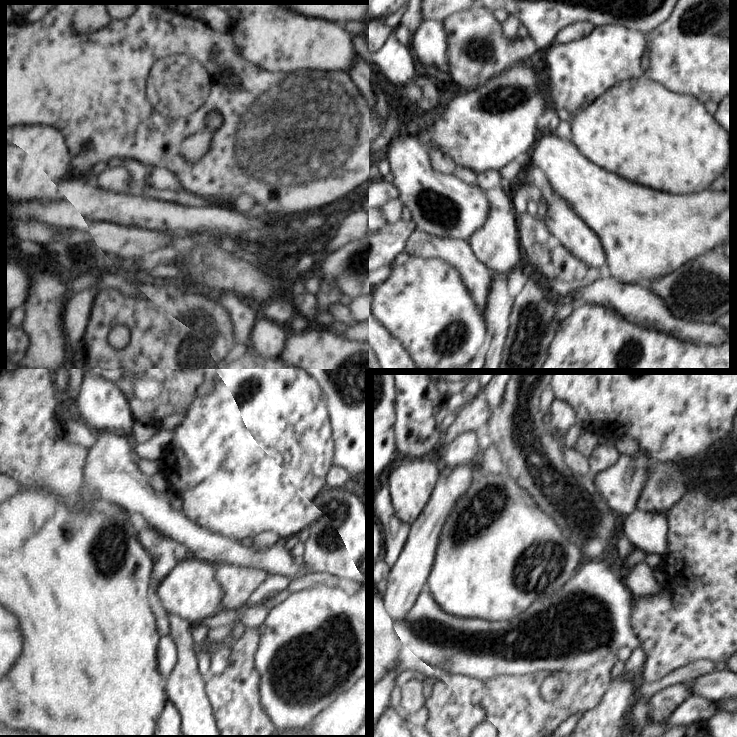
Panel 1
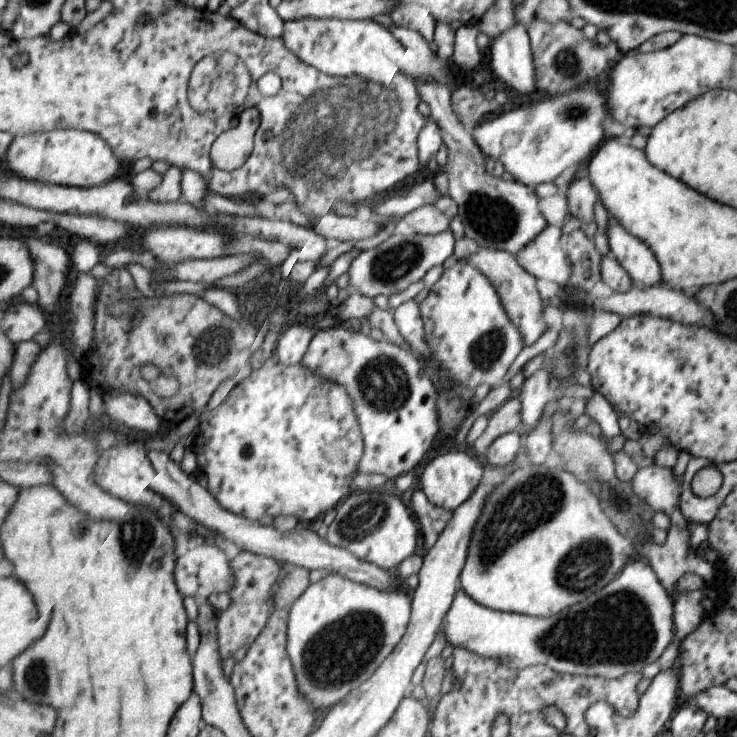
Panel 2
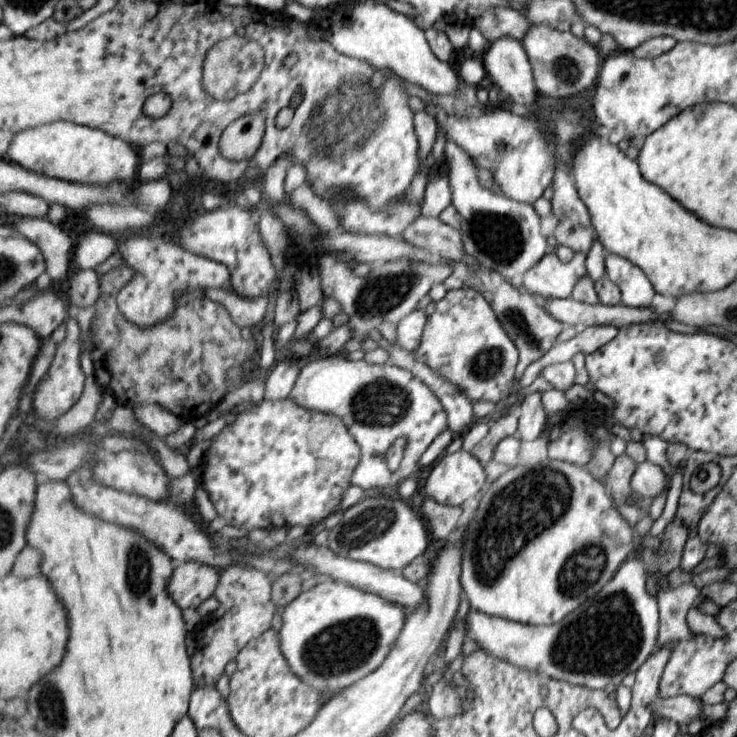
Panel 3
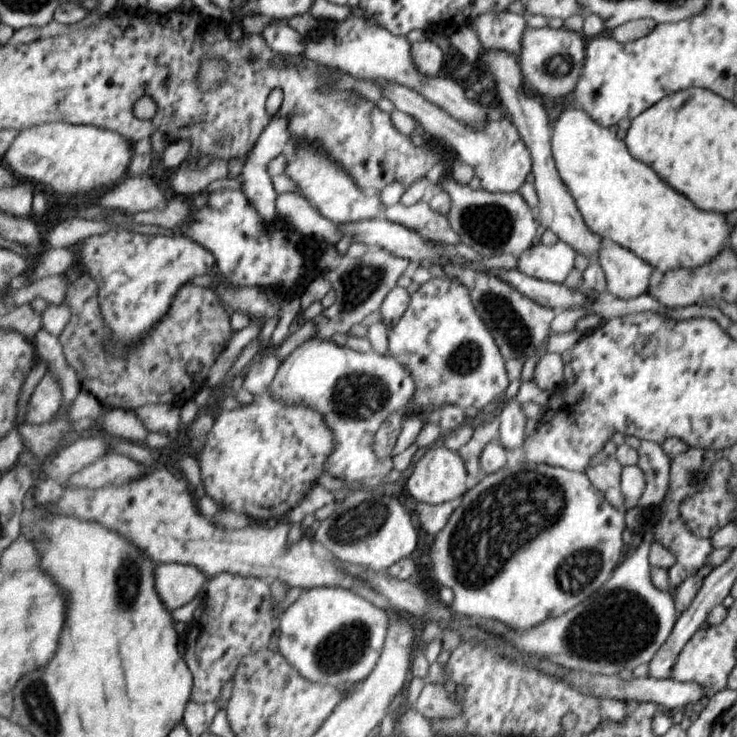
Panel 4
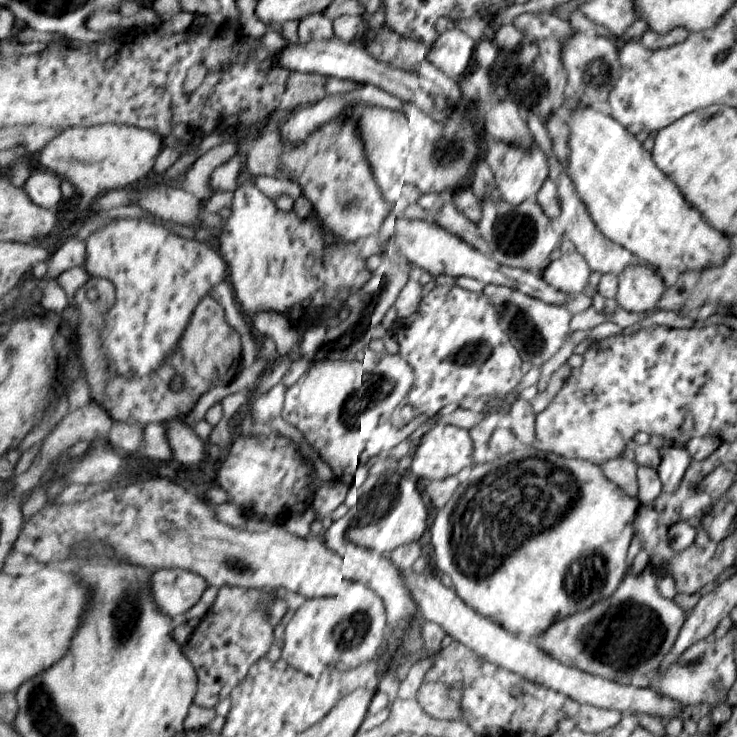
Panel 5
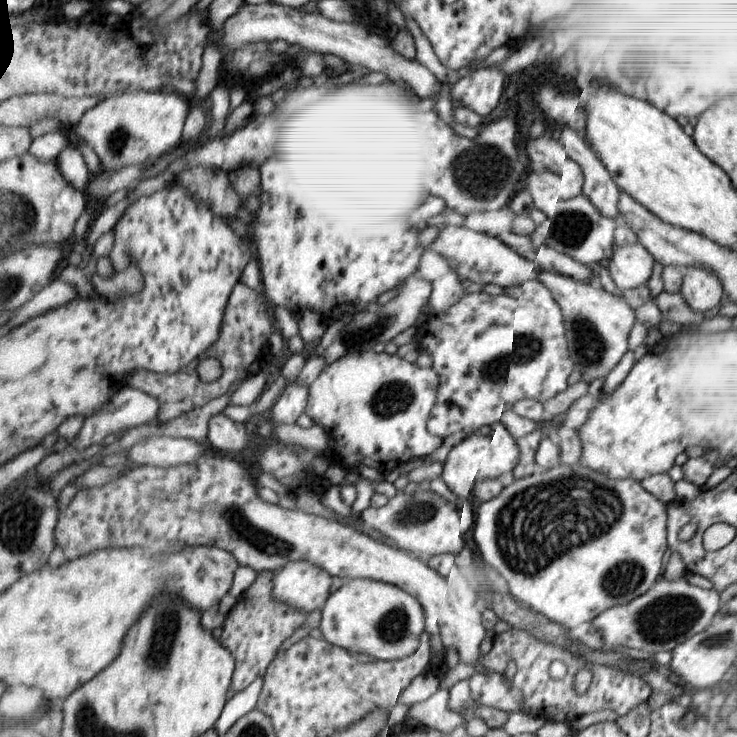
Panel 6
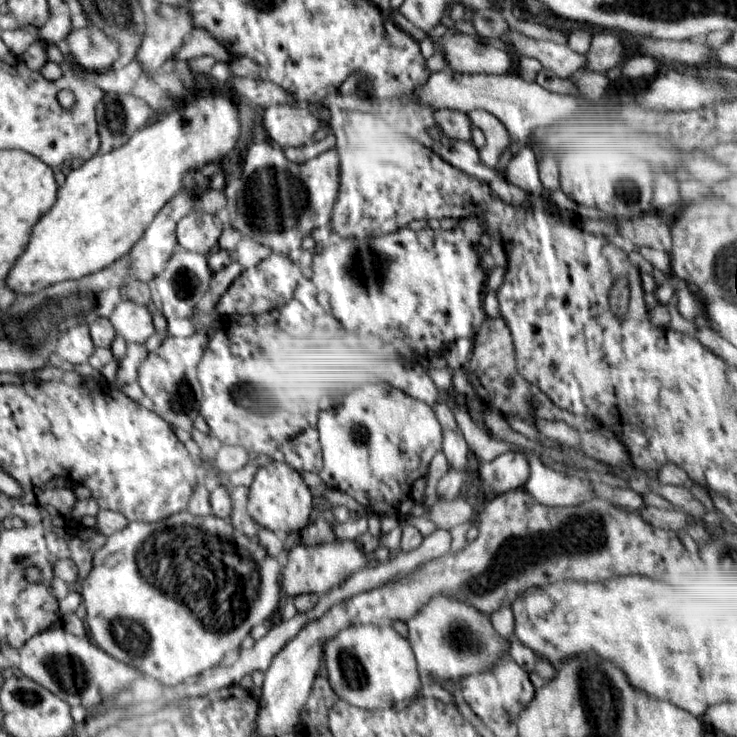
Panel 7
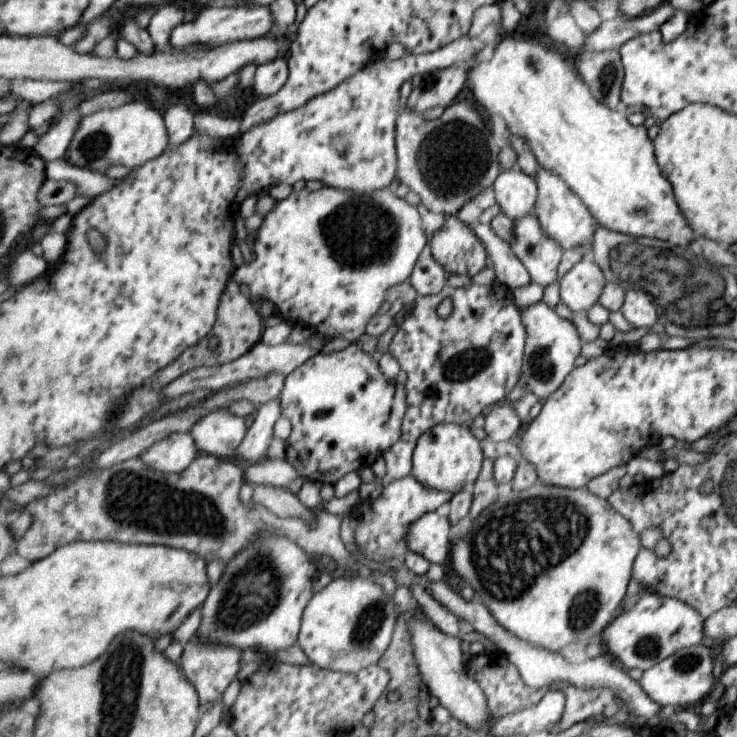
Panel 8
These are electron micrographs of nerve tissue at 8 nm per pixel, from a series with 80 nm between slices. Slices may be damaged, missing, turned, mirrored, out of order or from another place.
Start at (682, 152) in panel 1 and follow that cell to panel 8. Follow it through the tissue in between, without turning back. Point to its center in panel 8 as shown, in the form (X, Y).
(729, 172)

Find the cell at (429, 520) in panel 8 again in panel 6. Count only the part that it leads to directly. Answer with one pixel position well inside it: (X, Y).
(424, 525)

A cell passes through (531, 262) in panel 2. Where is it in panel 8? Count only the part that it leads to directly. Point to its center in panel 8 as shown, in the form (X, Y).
(582, 288)

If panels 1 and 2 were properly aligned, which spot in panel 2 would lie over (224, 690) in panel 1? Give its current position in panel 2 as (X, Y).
(246, 678)

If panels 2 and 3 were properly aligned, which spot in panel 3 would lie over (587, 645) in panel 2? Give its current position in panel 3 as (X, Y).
(576, 654)

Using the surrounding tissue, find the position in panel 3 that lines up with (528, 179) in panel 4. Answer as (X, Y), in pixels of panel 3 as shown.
(544, 192)

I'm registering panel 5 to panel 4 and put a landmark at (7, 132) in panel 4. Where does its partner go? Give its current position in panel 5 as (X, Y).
(32, 133)

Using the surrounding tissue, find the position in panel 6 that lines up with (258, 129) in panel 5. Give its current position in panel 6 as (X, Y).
(281, 101)

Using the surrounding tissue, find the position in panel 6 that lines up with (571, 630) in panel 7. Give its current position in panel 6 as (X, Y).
(182, 589)

